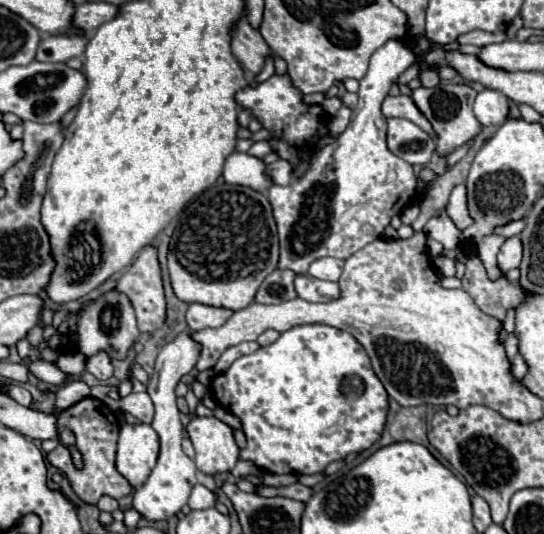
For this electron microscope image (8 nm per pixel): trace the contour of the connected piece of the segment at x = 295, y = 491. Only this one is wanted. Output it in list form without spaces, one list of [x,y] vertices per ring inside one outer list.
[[[296,482],[296,484],[290,484],[290,486],[284,486],[284,488],[270,488],[270,486],[258,486],[256,488],[258,494],[262,496],[288,496],[288,498],[294,498],[294,500],[300,500],[300,502],[306,502],[310,496],[312,496],[312,488]]]

